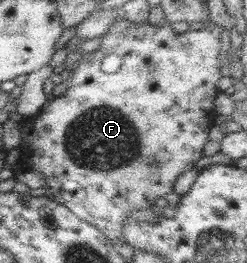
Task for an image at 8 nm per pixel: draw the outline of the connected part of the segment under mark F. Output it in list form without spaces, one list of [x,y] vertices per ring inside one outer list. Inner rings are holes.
[[[119,18],[113,27],[108,29],[106,35],[98,39],[98,47],[95,51],[85,54],[77,62],[77,68],[71,71],[71,75],[67,79],[67,85],[63,94],[59,94],[40,109],[39,115],[33,117],[24,117],[20,122],[20,144],[18,145],[19,170],[37,171],[43,181],[45,181],[45,195],[55,201],[59,205],[66,207],[79,219],[87,221],[103,233],[103,235],[113,244],[123,244],[123,222],[127,218],[127,212],[133,210],[151,209],[155,205],[158,197],[164,197],[167,193],[172,192],[173,181],[179,177],[181,173],[189,171],[193,168],[195,162],[202,157],[201,149],[208,141],[208,131],[214,125],[214,118],[217,113],[213,106],[213,99],[218,94],[217,81],[225,73],[225,65],[222,58],[219,57],[219,50],[222,46],[220,43],[220,32],[224,27],[214,22],[206,23],[205,27],[198,31],[186,31],[182,33],[174,33],[168,23],[158,27],[149,23],[129,23],[125,18]],[[109,54],[115,54],[121,58],[121,66],[117,71],[105,73],[100,69],[101,59]]]

